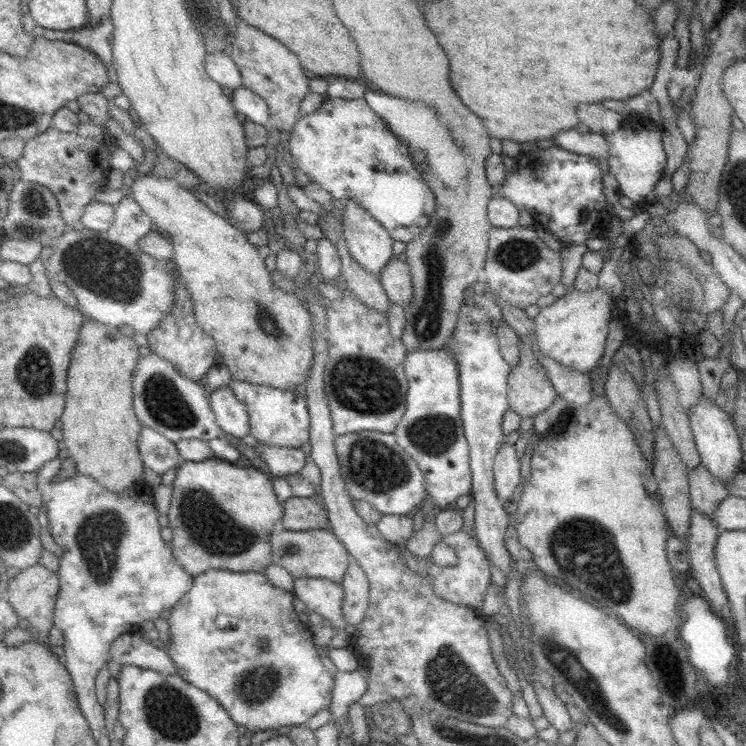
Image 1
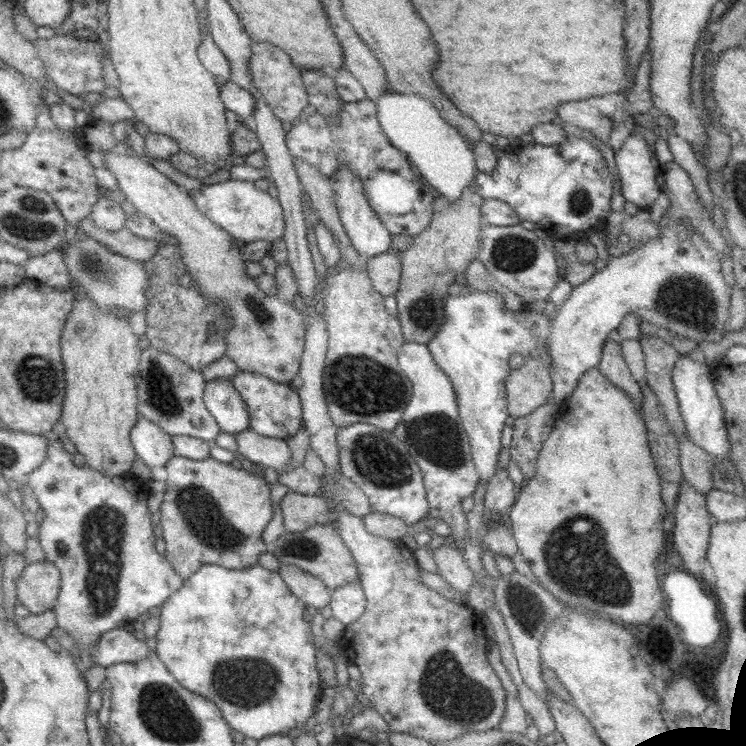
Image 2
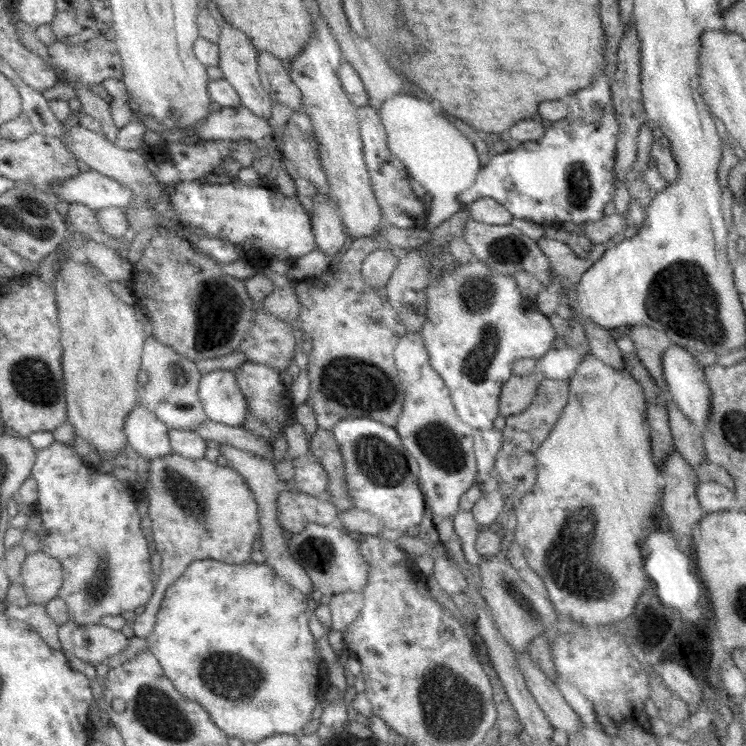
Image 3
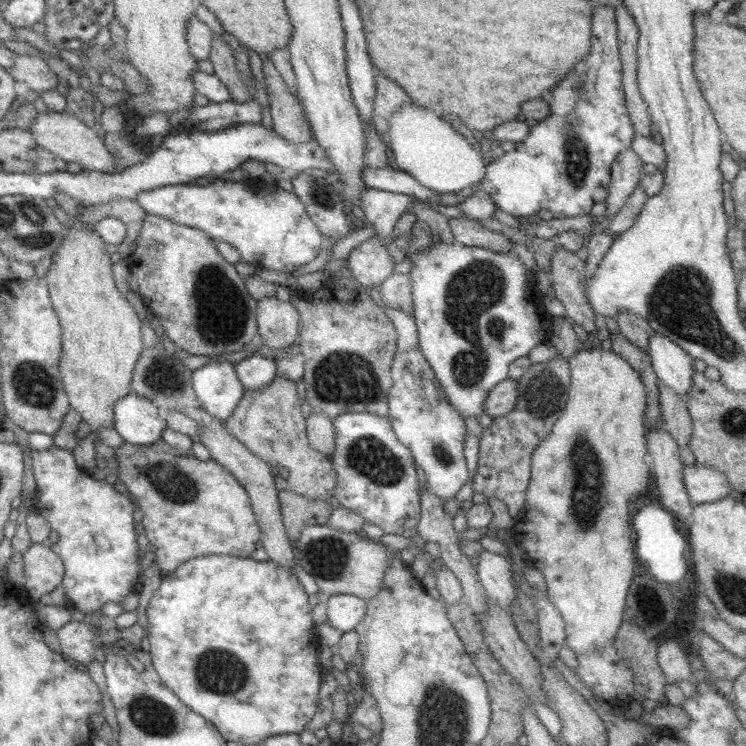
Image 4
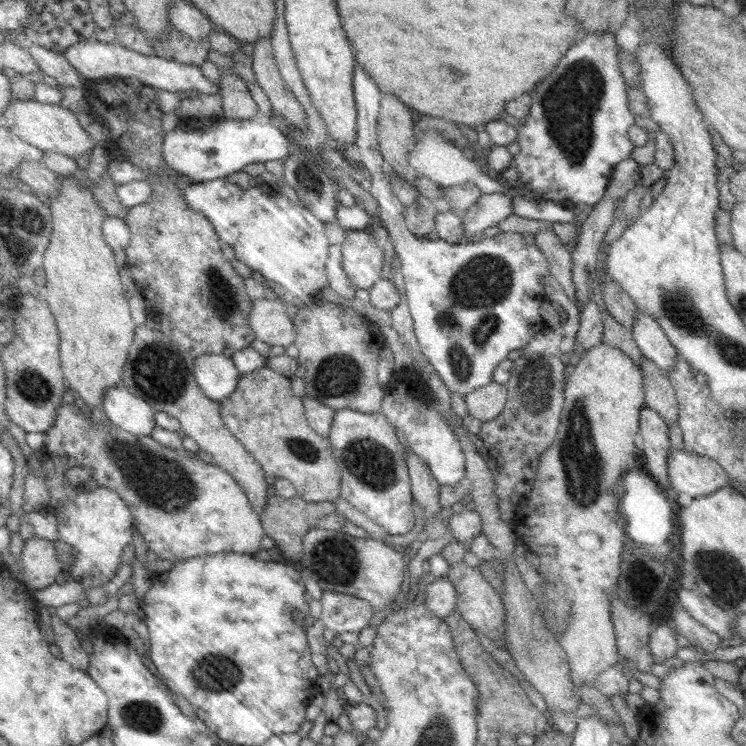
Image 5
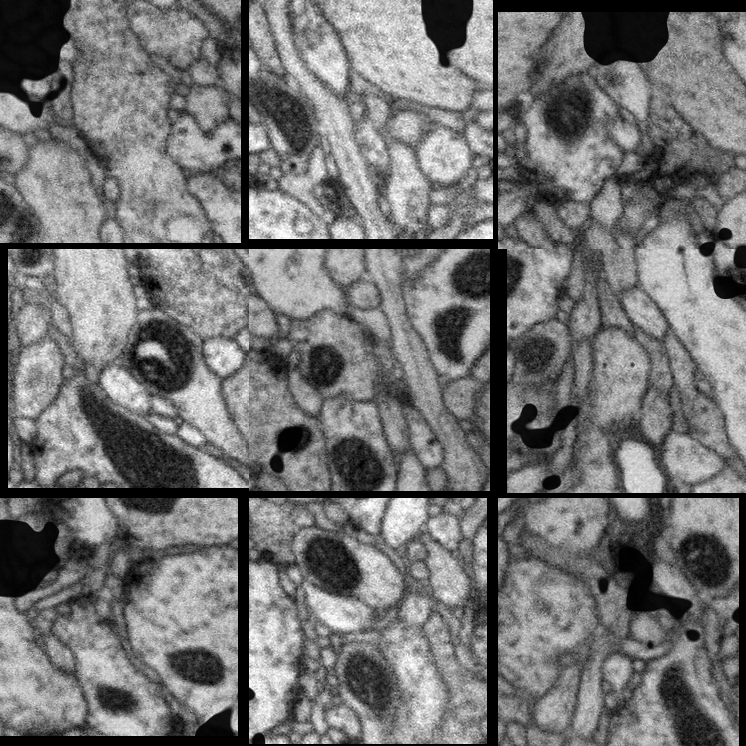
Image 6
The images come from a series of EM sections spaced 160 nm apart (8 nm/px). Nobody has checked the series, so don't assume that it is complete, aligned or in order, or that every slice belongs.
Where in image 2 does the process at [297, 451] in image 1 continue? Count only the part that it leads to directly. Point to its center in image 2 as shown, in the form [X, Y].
[269, 453]

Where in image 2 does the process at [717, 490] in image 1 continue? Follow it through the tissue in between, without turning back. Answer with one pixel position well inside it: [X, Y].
[698, 467]

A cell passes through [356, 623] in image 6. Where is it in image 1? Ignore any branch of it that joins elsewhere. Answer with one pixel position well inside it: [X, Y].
[355, 603]

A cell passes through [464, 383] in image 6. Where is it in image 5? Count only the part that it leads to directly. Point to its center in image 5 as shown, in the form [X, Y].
[486, 404]

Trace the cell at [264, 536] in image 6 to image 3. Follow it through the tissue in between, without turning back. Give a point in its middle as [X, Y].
[296, 510]

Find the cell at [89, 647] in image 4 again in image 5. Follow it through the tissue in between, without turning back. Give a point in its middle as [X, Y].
[65, 637]

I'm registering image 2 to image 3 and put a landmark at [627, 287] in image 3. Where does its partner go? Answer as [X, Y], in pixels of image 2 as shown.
[627, 287]

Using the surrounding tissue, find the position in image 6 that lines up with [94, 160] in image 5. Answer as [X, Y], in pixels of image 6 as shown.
[86, 154]

